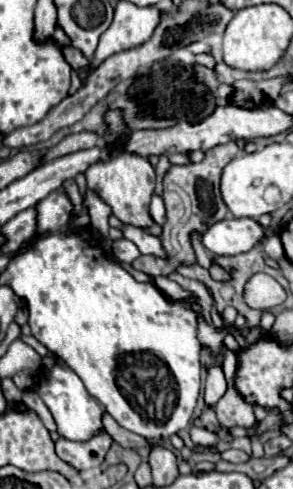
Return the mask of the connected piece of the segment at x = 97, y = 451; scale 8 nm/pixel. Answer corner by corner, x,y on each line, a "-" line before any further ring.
106,431
92,435
88,441
68,441
60,437
56,441
56,455
66,463
74,465
78,471
100,467
106,451
110,449
112,437

